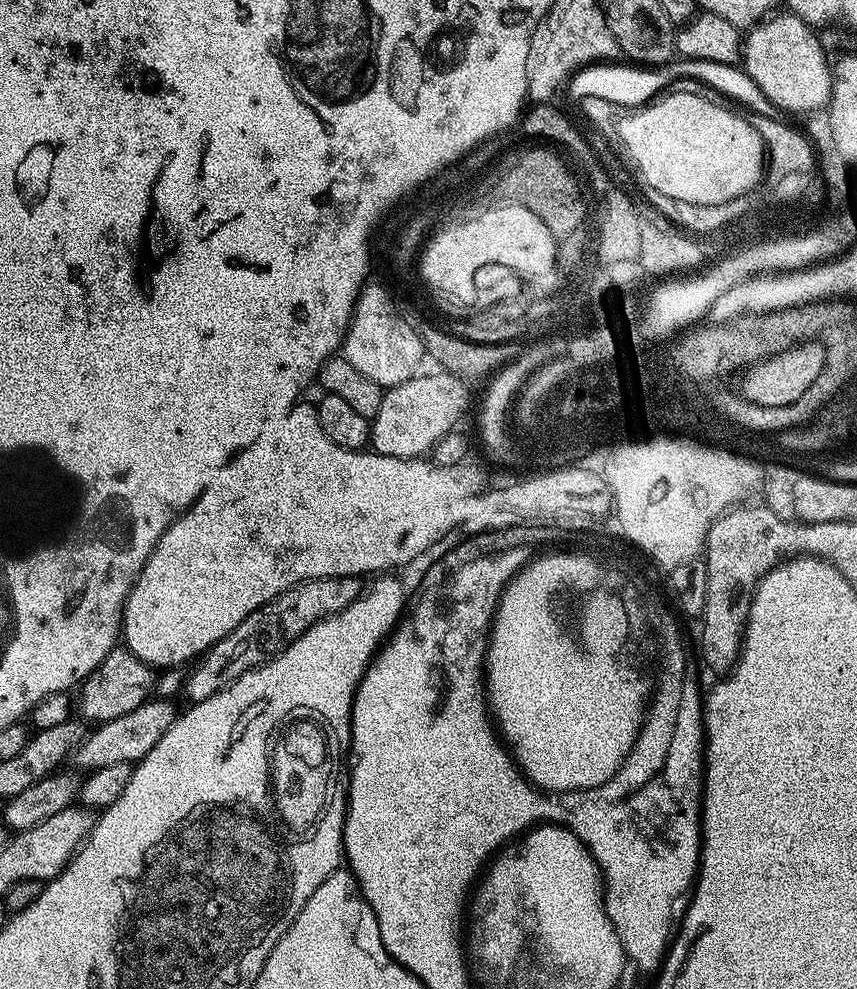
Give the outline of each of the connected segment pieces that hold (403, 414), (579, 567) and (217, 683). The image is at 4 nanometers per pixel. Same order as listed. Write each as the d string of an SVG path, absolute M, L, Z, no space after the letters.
M436 370L433 376L417 374L404 384L389 387L382 398L382 406L378 406L378 414L370 422L370 448L373 452L381 452L384 456L402 456L420 458L437 444L446 433L453 431L460 420L460 415L468 408L468 392L466 384L459 376Z
M572 552L569 556L560 556L556 560L540 560L540 564L533 565L528 572L521 575L520 580L510 584L509 592L504 597L504 608L501 608L500 611L500 624L496 629L496 644L492 648L491 696L493 700L496 700L497 711L500 712L501 719L504 719L504 729L508 732L509 740L516 744L517 752L520 753L525 767L541 784L547 784L562 794L567 794L569 790L579 784L597 784L600 783L600 780L604 780L604 776L608 776L608 772L612 772L612 768L616 768L616 764L620 764L620 756L624 756L624 752L628 752L628 744L632 744L632 736L636 736L636 724L640 724L640 704L644 704L644 684L640 684L640 676L636 676L636 672L628 672L628 664L624 664L624 636L628 636L628 616L624 616L624 592L616 592L616 588L612 588L612 584L608 584L608 580L604 580L604 576L600 576L600 568L596 568L596 564L588 564L588 560L572 560Z
M354 576L310 578L290 586L282 594L250 613L245 620L238 622L232 633L223 636L191 665L192 673L188 672L183 681L183 695L188 695L192 704L206 702L206 698L218 694L218 690L234 683L251 668L258 668L273 656L279 656L288 645L319 620L346 610L346 606L359 598L361 591L361 581Z

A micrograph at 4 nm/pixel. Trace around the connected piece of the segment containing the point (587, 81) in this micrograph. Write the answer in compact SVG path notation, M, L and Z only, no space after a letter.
M680 58L675 62L659 66L633 66L628 62L616 63L599 62L581 68L566 84L566 91L568 90L569 94L573 96L573 101L579 102L587 97L597 97L633 108L636 105L645 105L657 99L665 89L672 86L667 86L667 84L672 84L675 80L682 79L683 76L689 76L690 79L701 80L702 83L709 84L714 91L721 92L722 95L729 96L730 99L737 100L740 104L745 104L749 108L749 113L772 118L775 122L789 123L789 113L774 102L770 102L770 98L766 98L766 94L762 94L762 90L758 90L758 86L748 77L743 67L736 64L719 64L709 60L690 60L687 58Z

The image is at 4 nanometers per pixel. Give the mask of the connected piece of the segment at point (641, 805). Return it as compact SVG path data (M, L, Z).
M692 674L685 675L684 681L682 682L682 698L678 706L678 722L674 722L674 738L670 738L670 750L666 754L666 762L662 766L662 770L653 774L650 778L650 782L643 784L638 791L623 797L616 804L593 807L596 808L593 812L588 808L576 808L569 814L568 820L566 820L567 827L571 828L572 833L588 847L588 853L596 859L596 863L600 866L604 882L604 891L606 893L608 917L614 926L614 930L618 934L618 938L622 942L625 957L627 957L631 963L633 960L633 962L644 972L652 972L660 963L662 963L661 965L665 963L666 953L673 943L673 941L671 942L672 935L675 934L676 928L678 932L678 929L684 923L684 916L688 913L688 904L692 901L692 894L696 886L696 878L700 871L700 853L702 851L702 781L704 779L704 750L706 747L704 705L705 701L702 699L702 692L700 696L699 682L692 677Z

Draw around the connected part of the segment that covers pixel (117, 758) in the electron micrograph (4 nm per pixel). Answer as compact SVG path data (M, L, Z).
M149 699L148 703L138 706L138 710L130 710L130 714L122 714L122 718L105 720L93 732L89 731L84 737L84 741L77 746L72 753L71 763L76 763L77 769L95 770L106 766L118 766L119 764L135 765L154 746L158 746L158 738L170 730L172 721L176 719L177 709L172 709L171 699Z

